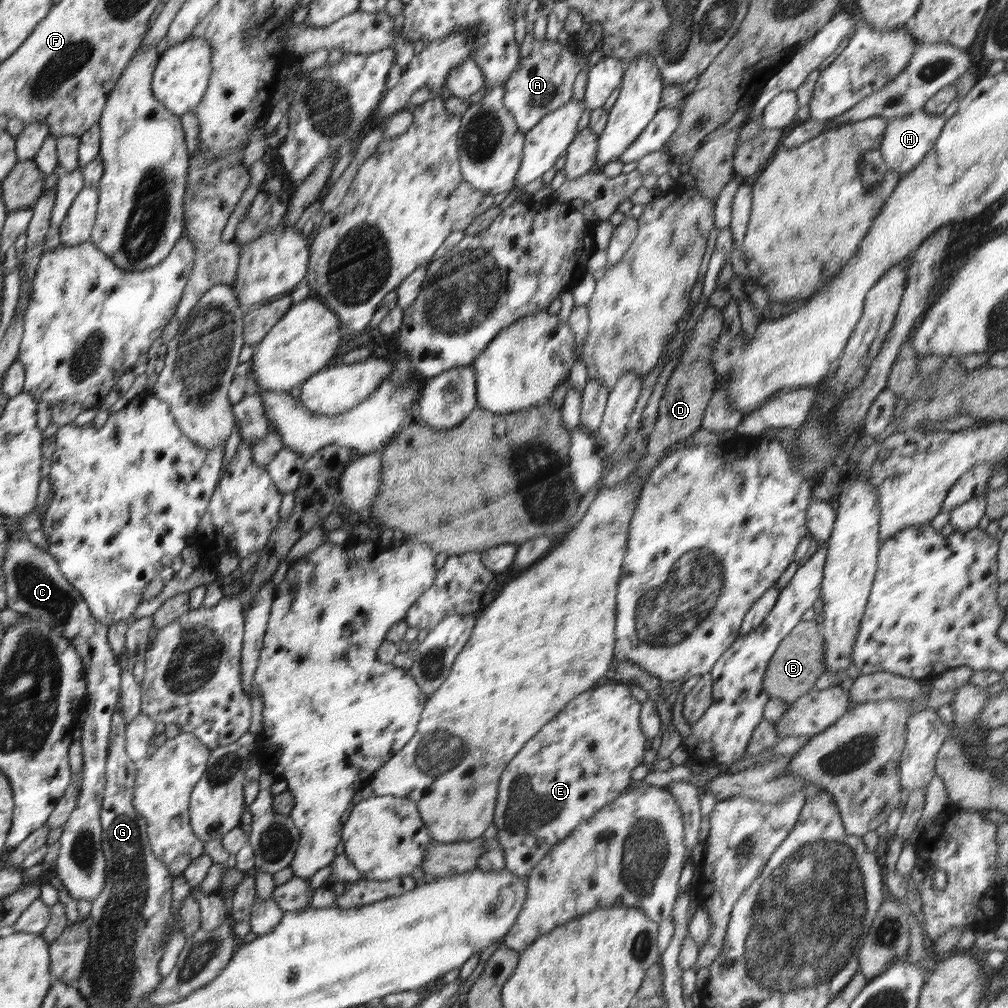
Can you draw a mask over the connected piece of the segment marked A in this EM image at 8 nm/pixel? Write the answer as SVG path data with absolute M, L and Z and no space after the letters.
M532 33L524 37L524 42L519 46L519 56L520 69L512 73L503 84L503 104L508 114L514 118L519 132L526 134L541 122L546 114L570 102L574 80L586 64L586 57L578 57L565 46L556 41L550 42L547 38L538 41Z

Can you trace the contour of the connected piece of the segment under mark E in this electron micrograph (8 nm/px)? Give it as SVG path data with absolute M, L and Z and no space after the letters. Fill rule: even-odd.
M606 681L600 687L594 686L574 697L506 765L499 780L493 824L497 828L496 839L505 853L505 868L512 874L528 875L554 846L631 784L632 770L643 764L646 750L647 738L639 723L641 707L628 683Z

